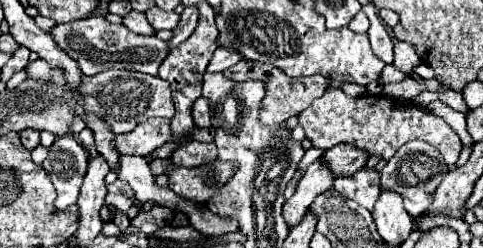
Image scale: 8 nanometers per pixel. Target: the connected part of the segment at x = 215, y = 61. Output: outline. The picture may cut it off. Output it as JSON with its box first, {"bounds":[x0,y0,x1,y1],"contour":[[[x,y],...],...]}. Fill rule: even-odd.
{"bounds":[208,47,242,73],"contour":[[[218,47],[214,51],[214,57],[208,65],[208,73],[218,73],[218,71],[226,71],[230,69],[234,63],[242,61],[242,55],[236,49],[226,49],[226,47]]]}

